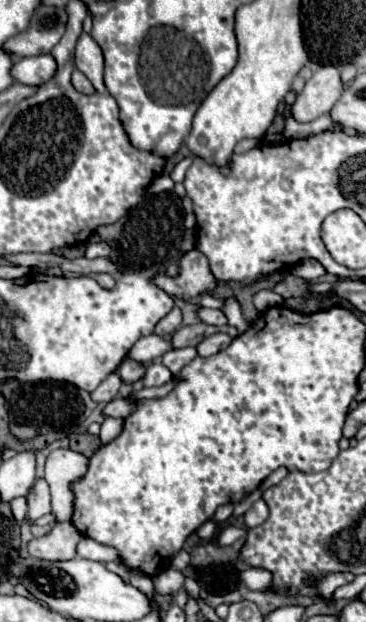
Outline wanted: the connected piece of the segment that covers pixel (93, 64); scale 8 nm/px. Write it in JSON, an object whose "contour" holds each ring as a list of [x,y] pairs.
{"contour":[[[82,32],[78,42],[76,42],[76,60],[74,60],[76,68],[92,82],[92,86],[96,88],[98,94],[106,94],[106,86],[102,80],[102,72],[104,72],[104,58],[102,58],[102,50],[100,46],[92,40],[90,34]]]}

